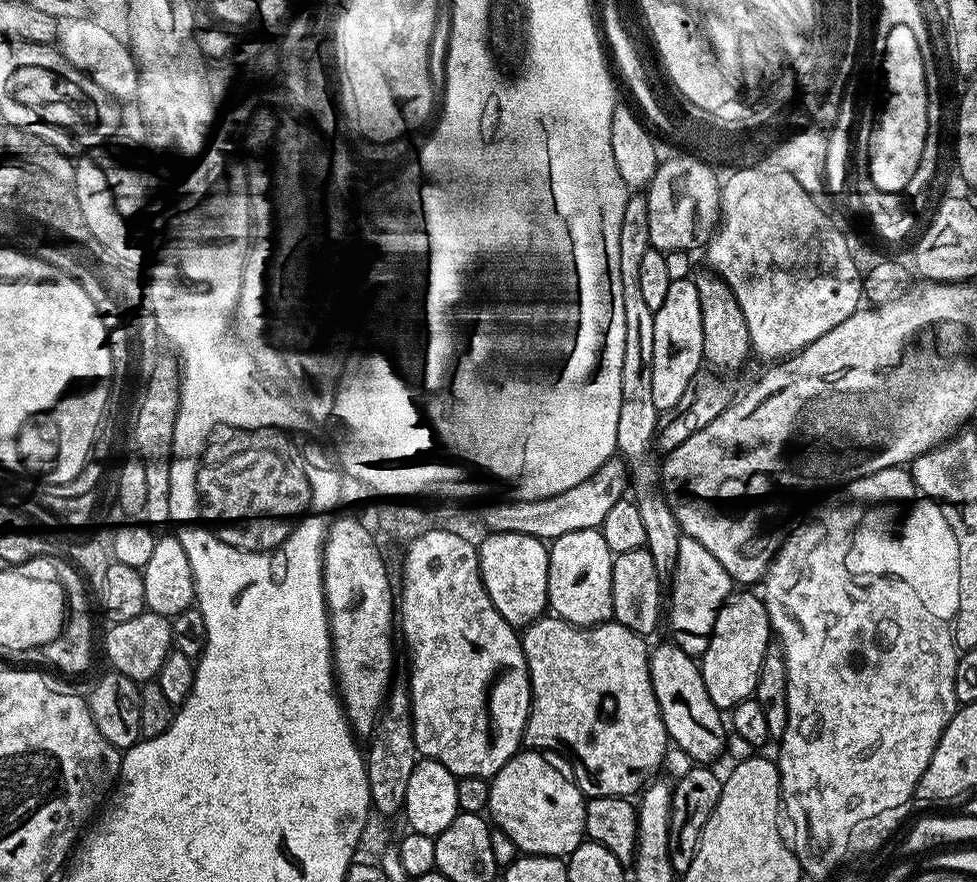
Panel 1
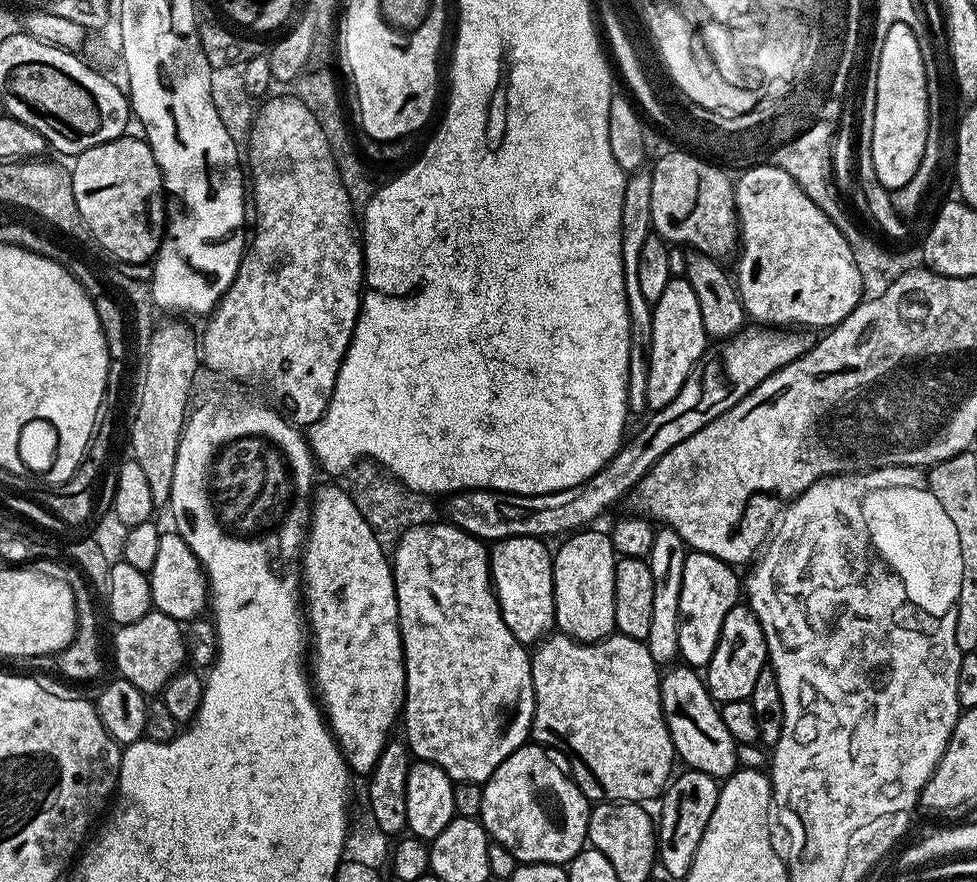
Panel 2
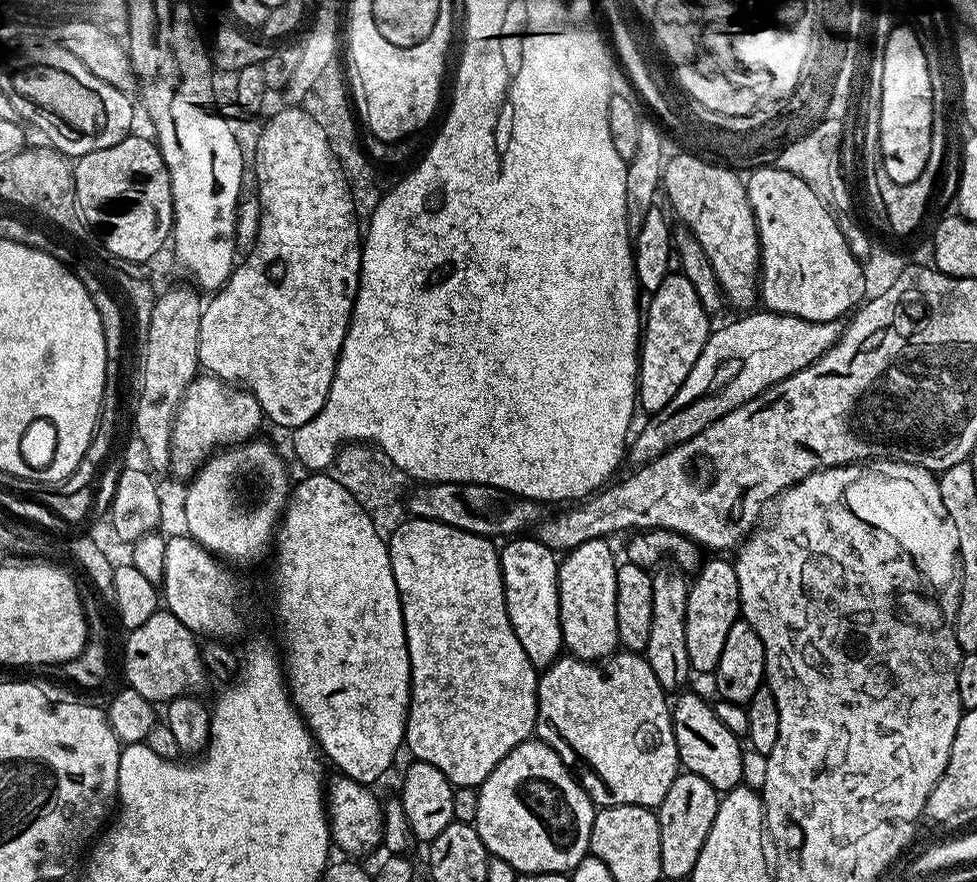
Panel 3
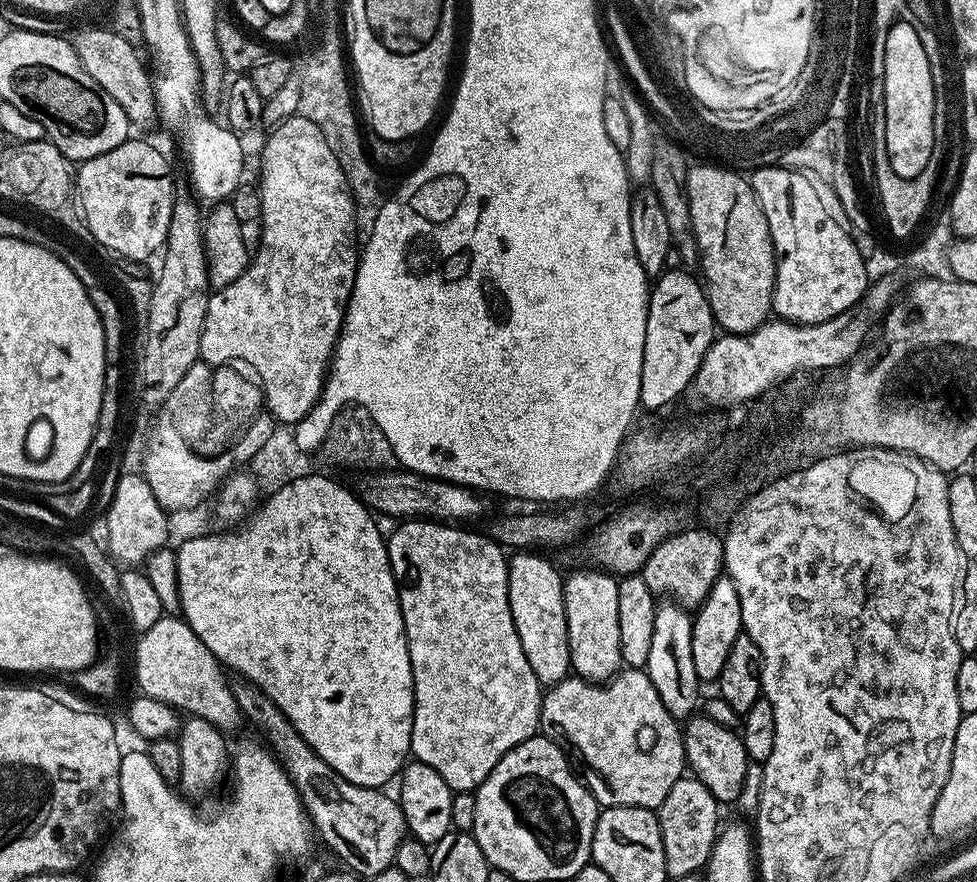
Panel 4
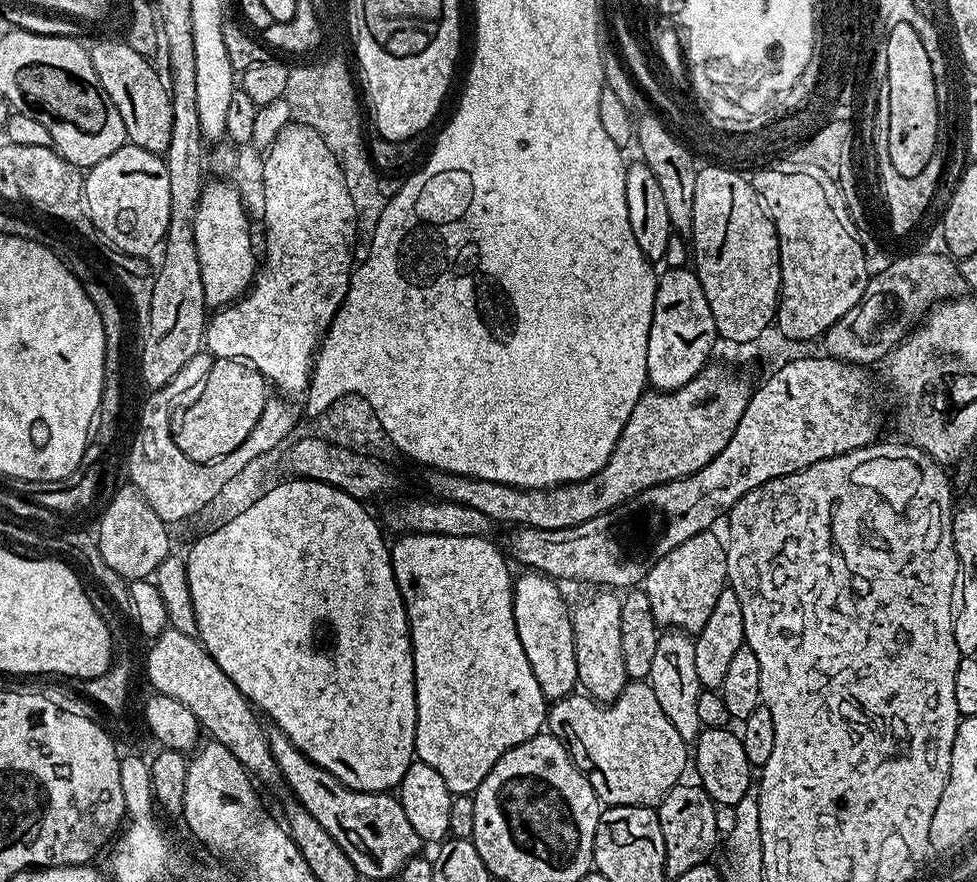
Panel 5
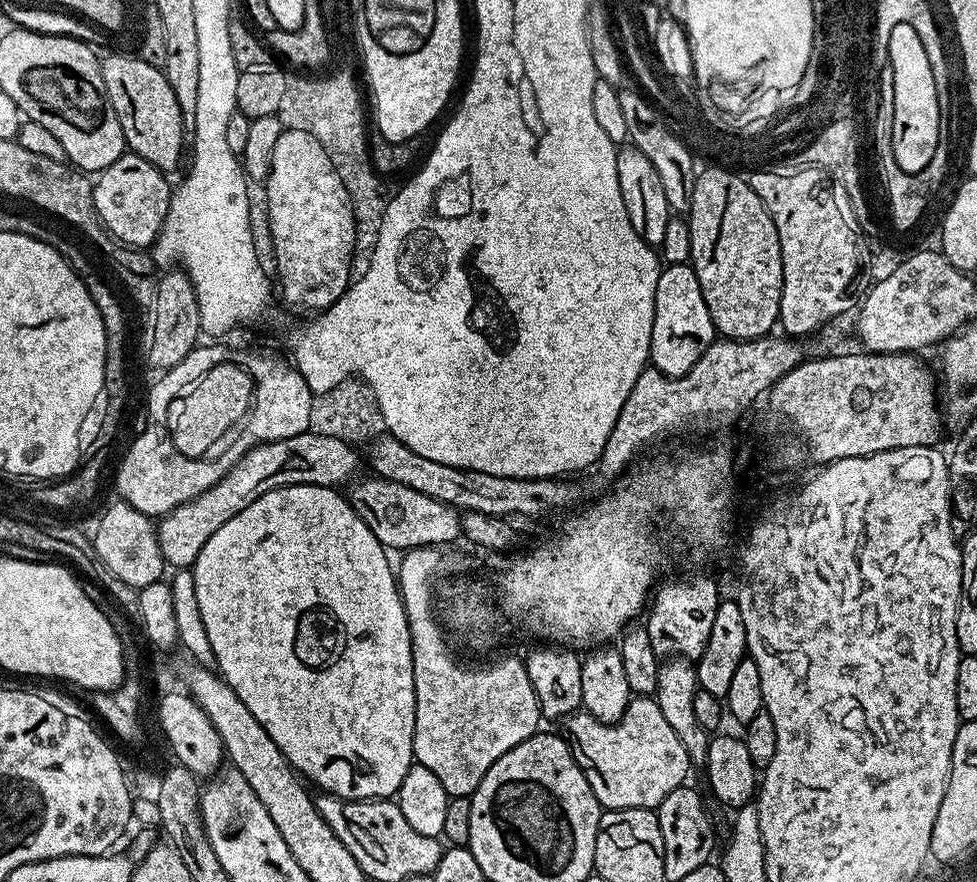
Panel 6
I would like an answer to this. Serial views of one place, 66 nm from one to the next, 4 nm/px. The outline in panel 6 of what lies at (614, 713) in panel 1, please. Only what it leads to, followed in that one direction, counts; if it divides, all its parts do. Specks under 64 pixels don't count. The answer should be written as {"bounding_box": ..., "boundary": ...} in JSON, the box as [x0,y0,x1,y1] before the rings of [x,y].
{"bounding_box":[563,696,690,809],"boundary":[[[637,696],[626,706],[626,714],[616,724],[598,722],[591,714],[577,710],[563,721],[563,731],[572,749],[572,757],[586,774],[586,782],[590,782],[590,790],[598,798],[601,809],[613,808],[651,808],[660,807],[660,804],[676,788],[685,783],[684,780],[690,771],[686,746],[678,742],[678,734],[666,722],[658,702],[652,696]]]}

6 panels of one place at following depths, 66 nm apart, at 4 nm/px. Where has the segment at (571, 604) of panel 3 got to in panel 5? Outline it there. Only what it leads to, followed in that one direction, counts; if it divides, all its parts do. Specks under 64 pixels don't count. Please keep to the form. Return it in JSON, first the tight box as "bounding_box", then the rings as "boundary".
{"bounding_box":[571,590,630,704],"boundary":[[[596,590],[589,600],[571,609],[572,629],[576,635],[574,654],[578,662],[578,684],[598,704],[611,704],[630,683],[622,663],[620,633],[620,596],[612,590]]]}

